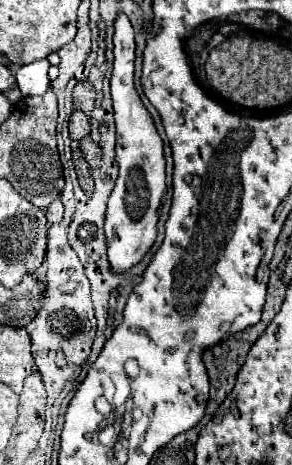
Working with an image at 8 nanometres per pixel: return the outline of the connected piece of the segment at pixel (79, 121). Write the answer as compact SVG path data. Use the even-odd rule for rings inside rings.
M75 110L75 112L71 114L71 118L69 118L69 134L71 134L71 138L73 138L73 140L81 140L83 136L89 134L89 130L91 130L91 126L89 126L89 116L87 116L85 112Z

